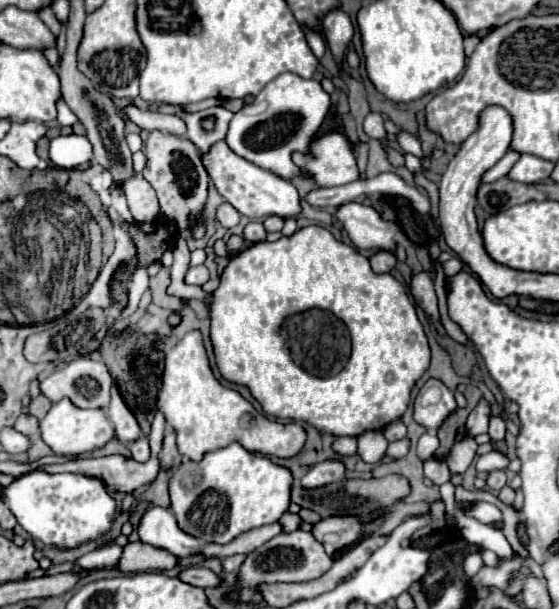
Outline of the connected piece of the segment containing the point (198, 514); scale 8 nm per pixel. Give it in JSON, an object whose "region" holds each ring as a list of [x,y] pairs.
{"region":[[[239,443],[205,453],[201,461],[185,461],[173,471],[169,491],[179,527],[203,543],[229,543],[237,535],[271,525],[289,509],[293,475],[269,457],[251,453]]]}

